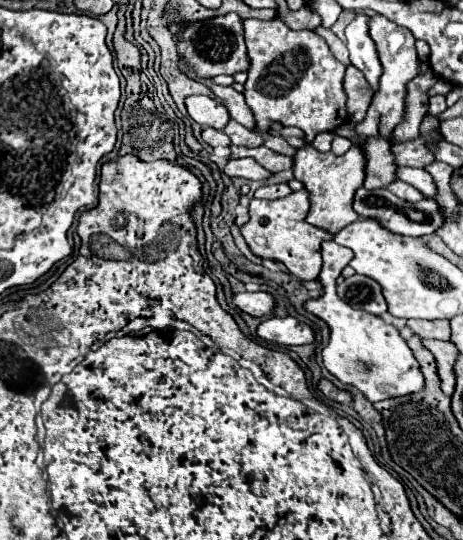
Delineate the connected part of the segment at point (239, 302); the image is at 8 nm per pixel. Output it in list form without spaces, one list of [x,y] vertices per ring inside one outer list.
[[[256,291],[256,293],[238,293],[234,295],[234,303],[240,311],[252,315],[252,317],[264,317],[274,313],[276,301],[270,293],[266,291]]]

